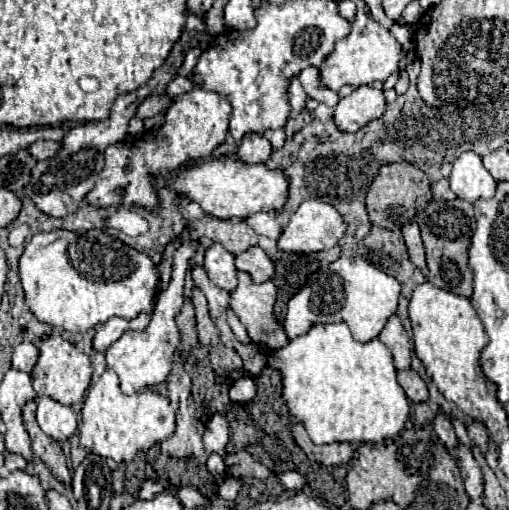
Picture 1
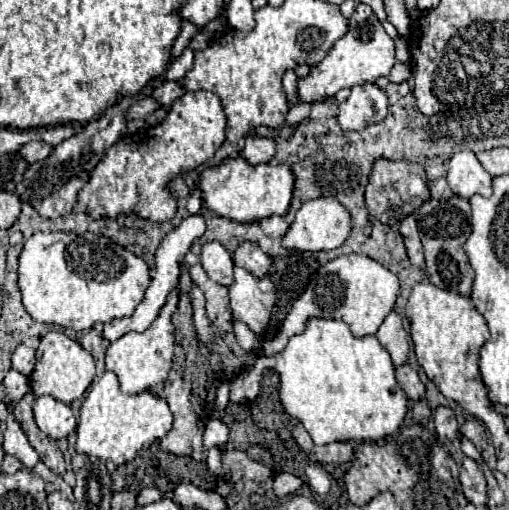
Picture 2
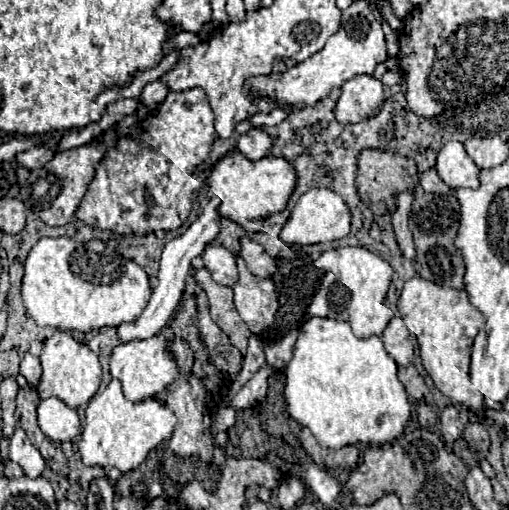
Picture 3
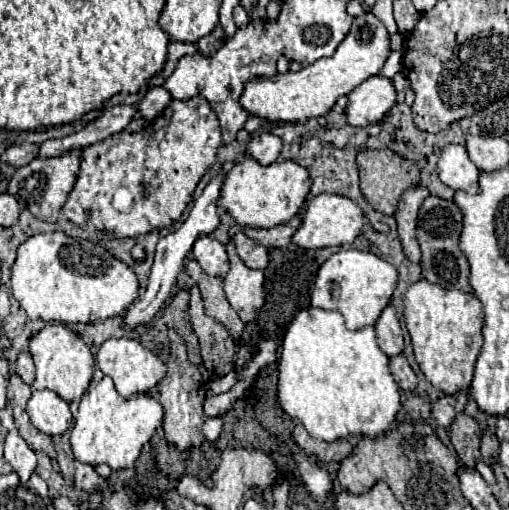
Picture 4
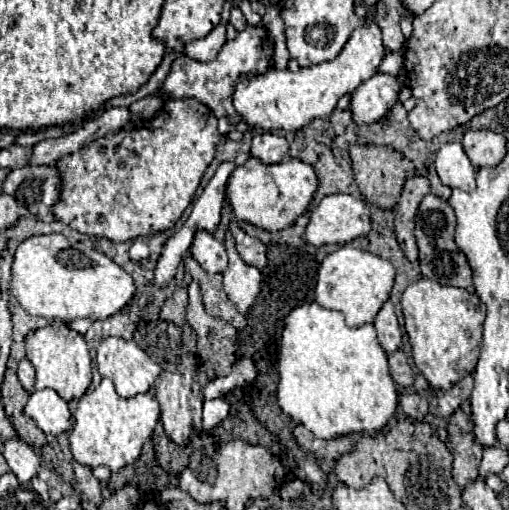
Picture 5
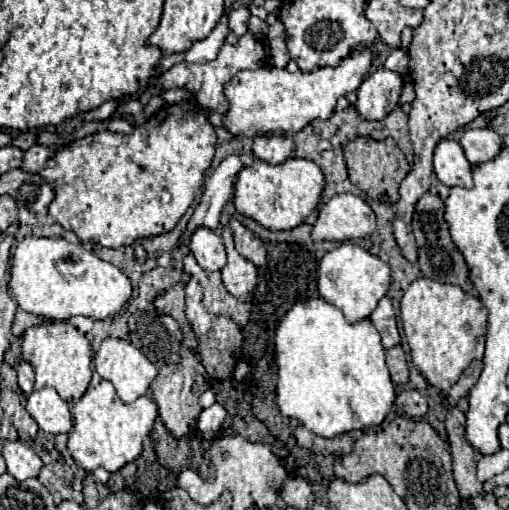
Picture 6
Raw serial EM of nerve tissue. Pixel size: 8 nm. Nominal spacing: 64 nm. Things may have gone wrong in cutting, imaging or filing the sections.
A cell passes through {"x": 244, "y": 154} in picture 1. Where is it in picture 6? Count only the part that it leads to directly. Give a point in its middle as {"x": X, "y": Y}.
{"x": 273, "y": 150}

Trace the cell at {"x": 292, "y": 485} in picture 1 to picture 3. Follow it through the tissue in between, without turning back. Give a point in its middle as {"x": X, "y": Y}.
{"x": 292, "y": 490}

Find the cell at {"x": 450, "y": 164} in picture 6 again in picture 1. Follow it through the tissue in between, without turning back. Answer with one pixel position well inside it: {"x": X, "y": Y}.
{"x": 469, "y": 180}

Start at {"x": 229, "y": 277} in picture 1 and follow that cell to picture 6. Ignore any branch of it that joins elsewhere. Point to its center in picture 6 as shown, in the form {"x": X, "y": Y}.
{"x": 208, "y": 249}

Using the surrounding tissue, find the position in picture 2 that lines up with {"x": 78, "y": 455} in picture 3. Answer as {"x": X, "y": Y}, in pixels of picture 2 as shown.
{"x": 71, "y": 450}

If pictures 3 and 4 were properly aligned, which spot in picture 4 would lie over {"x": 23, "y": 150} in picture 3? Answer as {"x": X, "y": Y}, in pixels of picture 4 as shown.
{"x": 16, "y": 145}

